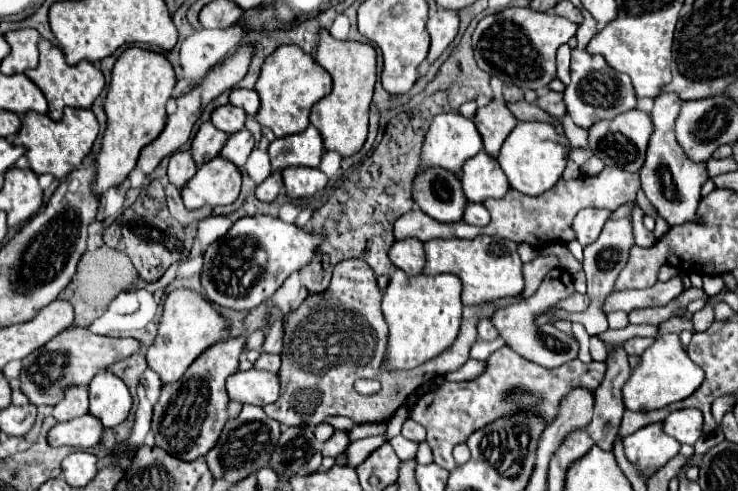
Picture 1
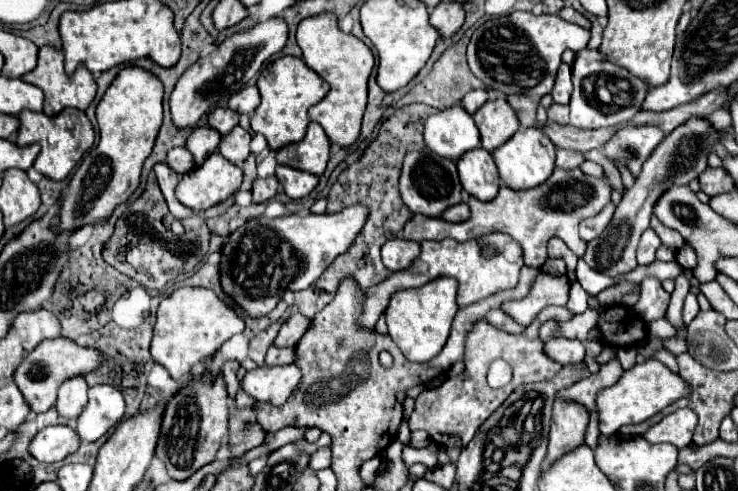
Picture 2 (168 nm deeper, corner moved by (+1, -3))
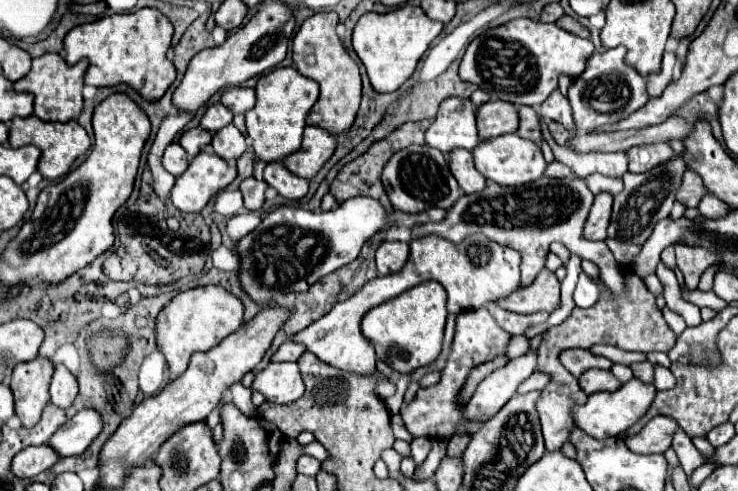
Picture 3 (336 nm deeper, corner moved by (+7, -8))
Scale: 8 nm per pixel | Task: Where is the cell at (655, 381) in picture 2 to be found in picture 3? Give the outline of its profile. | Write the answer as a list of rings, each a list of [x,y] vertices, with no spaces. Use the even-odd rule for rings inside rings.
[[[634,377],[632,381],[624,383],[618,391],[600,391],[600,393],[592,393],[588,395],[588,401],[584,403],[584,407],[576,407],[574,413],[574,421],[576,425],[586,431],[590,437],[594,439],[606,439],[606,437],[618,437],[622,435],[628,427],[632,427],[634,423],[638,423],[644,413],[650,409],[654,397],[656,397],[656,387],[654,383],[644,383],[638,377]]]

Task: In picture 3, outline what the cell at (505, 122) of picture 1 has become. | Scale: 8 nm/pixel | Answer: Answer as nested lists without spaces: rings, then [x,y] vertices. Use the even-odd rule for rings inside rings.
[[[488,101],[476,111],[478,137],[480,141],[494,139],[518,129],[518,111],[512,103],[506,101]]]

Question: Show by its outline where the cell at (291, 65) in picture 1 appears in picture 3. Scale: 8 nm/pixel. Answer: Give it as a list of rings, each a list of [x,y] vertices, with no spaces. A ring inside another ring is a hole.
[[[278,67],[262,75],[256,83],[256,105],[246,113],[246,133],[252,143],[254,153],[270,163],[282,161],[290,153],[300,149],[302,131],[306,127],[304,119],[312,105],[318,101],[318,85],[300,75],[294,67]]]

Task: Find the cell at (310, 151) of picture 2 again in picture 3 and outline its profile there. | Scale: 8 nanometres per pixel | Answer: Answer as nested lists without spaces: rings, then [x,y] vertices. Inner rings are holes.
[[[306,127],[302,147],[284,159],[284,167],[304,179],[312,179],[320,167],[332,157],[336,149],[336,137],[320,127]]]

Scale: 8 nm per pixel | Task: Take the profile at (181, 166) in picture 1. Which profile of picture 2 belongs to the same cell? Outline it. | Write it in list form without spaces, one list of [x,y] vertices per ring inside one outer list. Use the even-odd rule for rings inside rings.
[[[172,148],[170,152],[168,152],[168,166],[174,170],[174,172],[178,172],[180,176],[182,174],[186,174],[186,172],[192,172],[194,168],[196,168],[196,164],[194,164],[194,158],[192,158],[192,154],[190,154],[190,150],[186,150],[186,148]]]

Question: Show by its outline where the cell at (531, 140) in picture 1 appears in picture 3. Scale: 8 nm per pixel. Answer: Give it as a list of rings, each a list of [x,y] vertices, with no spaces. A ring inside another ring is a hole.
[[[518,133],[512,135],[502,135],[490,141],[482,141],[474,151],[474,163],[476,169],[490,181],[504,185],[504,187],[516,187],[516,185],[524,185],[524,183],[532,183],[536,181],[544,169],[546,169],[546,159],[540,151],[540,147],[528,139],[522,139]]]

